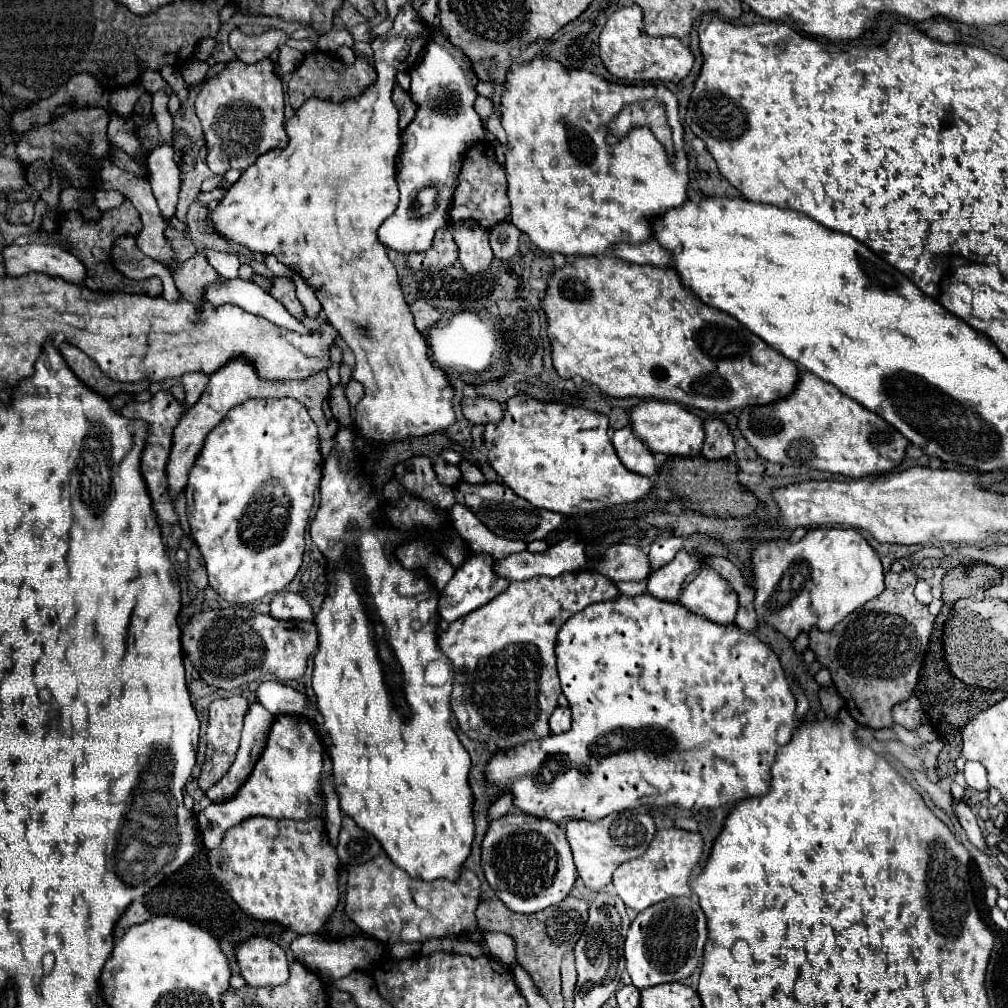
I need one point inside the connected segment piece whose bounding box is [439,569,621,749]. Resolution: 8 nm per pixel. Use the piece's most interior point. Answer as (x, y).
(506, 686)

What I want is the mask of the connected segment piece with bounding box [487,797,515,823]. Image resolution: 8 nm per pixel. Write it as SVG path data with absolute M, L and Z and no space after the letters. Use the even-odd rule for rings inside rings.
M505 797L505 799L497 799L491 807L489 807L489 813L487 813L487 821L497 821L499 817L507 815L507 813L513 813L515 807L511 805L511 797Z

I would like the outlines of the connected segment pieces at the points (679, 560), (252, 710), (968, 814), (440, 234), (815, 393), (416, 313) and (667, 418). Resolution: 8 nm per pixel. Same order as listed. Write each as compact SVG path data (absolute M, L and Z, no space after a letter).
M681 549L671 563L651 573L651 577L647 579L647 591L661 601L677 601L683 581L691 573L697 573L701 565L703 565L703 559L699 555L687 553L685 549Z
M255 701L249 705L237 757L227 775L207 791L211 803L225 803L235 797L235 793L243 787L243 783L251 775L251 769L255 767L255 761L259 759L259 753L263 751L263 745L267 743L267 733L271 731L273 721L275 715L271 715L261 703Z
M951 799L951 805L953 805L953 811L955 811L955 815L957 815L957 819L959 819L961 827L965 829L965 833L967 833L969 841L971 841L977 849L987 851L987 845L985 845L983 833L981 833L979 825L977 825L977 817L973 815L971 807L969 807L967 803L963 803L963 801L957 801L957 799Z
M439 229L435 233L431 249L423 253L411 253L407 257L407 269L417 273L417 271L427 271L427 269L447 269L457 261L457 245L447 233L447 229Z
M801 371L801 379L787 399L775 401L773 405L743 409L739 415L739 429L749 445L771 463L795 467L801 463L849 479L897 469L903 463L909 445L909 441L879 415L861 407L835 385L809 371Z
M415 301L415 303L411 305L411 313L413 313L413 317L415 317L415 327L417 327L421 333L425 333L425 331L429 331L431 327L435 327L435 325L439 323L439 319L441 319L439 311L437 311L435 307L431 307L429 303L425 303L425 301Z
M647 401L647 403L641 403L639 407L633 407L631 421L633 421L635 435L643 443L647 443L647 447L655 453L691 457L691 455L697 455L703 447L703 439L705 439L703 421L697 415L693 415L691 411L687 411L683 405L663 403L663 401Z

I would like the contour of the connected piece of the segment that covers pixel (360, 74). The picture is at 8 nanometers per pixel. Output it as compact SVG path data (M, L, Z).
M313 51L313 53L305 55L303 63L293 71L287 93L289 93L291 107L297 111L309 97L319 97L319 99L331 101L331 103L339 103L339 101L347 101L351 97L357 97L361 91L371 87L375 83L375 79L377 79L375 69L367 61L363 61L359 57L351 67L347 67L347 65L343 67L337 57L321 53L321 51Z

